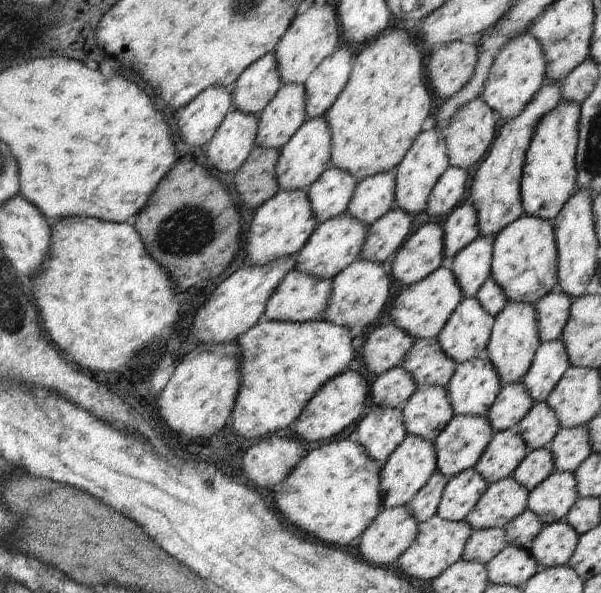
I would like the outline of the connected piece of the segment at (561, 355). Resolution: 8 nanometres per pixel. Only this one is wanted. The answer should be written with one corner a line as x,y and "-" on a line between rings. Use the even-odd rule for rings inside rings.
561,339
542,342
535,351
528,373
521,383
535,402
545,402
571,366

